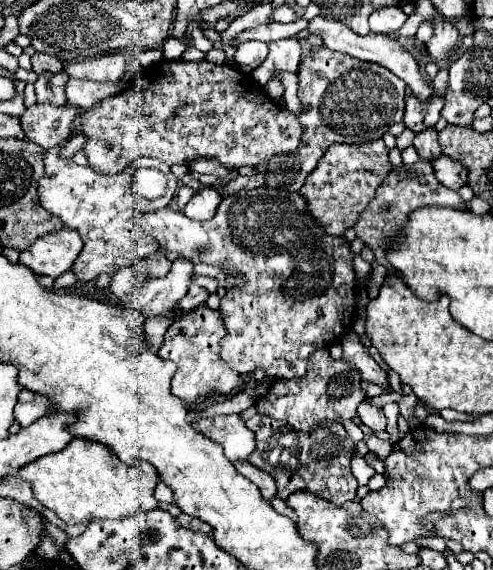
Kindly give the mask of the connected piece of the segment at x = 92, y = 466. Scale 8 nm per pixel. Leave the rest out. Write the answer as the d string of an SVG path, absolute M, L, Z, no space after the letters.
M73 439L65 449L33 461L17 475L31 481L33 497L67 525L81 525L95 517L129 517L159 507L153 495L159 483L155 467L145 461L129 467L107 447L87 439Z

